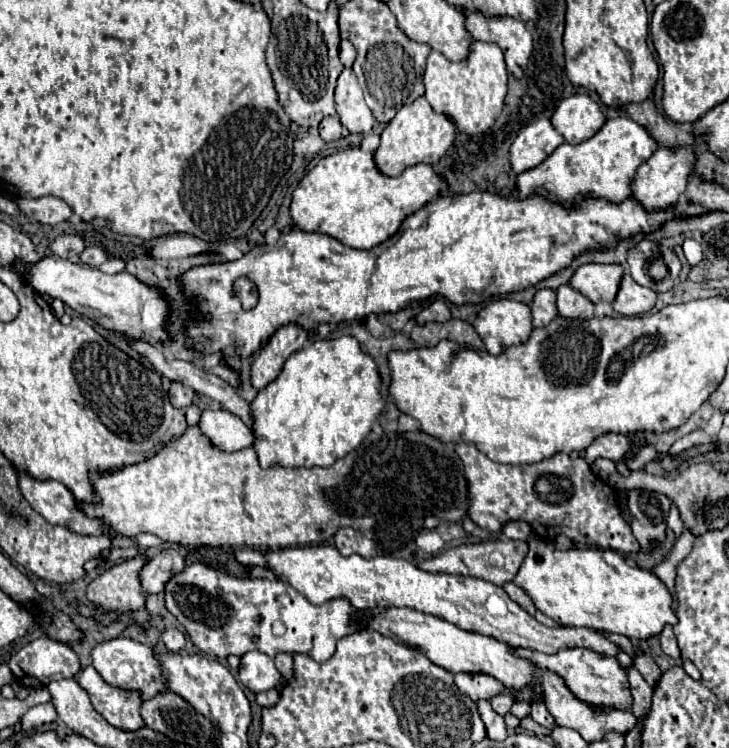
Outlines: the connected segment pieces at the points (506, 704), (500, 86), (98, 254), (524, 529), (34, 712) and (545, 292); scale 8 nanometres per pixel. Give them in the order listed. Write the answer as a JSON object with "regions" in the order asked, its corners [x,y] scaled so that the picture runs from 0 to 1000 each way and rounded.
{"regions":[[[[684,928],[684,930],[676,930],[674,936],[674,947],[682,952],[682,955],[687,955],[687,957],[693,957],[695,952],[698,952],[698,947],[701,947],[701,941],[704,941],[704,936],[701,936],[701,930],[693,930],[693,928]]],[[[649,56],[646,72],[635,83],[619,83],[602,70],[591,70],[586,78],[586,91],[580,99],[583,131],[597,150],[616,155],[627,174],[652,182],[671,174],[690,147],[690,134],[695,126],[695,94],[690,70],[679,59]]],[[[119,329],[119,332],[111,337],[108,345],[111,345],[114,353],[128,356],[128,358],[136,358],[136,356],[147,348],[147,340],[144,340],[139,332],[133,332],[133,329]]],[[[706,695],[706,698],[693,701],[690,703],[690,714],[695,719],[701,719],[701,722],[720,722],[720,725],[726,725],[734,717],[728,703],[723,698],[717,698],[717,695]]],[[[70,939],[51,941],[32,957],[32,976],[40,979],[51,971],[59,971],[59,968],[67,968],[75,963],[78,963],[78,952],[75,952],[75,944]]],[[[756,385],[737,388],[726,412],[728,412],[728,422],[731,422],[731,436],[739,439],[745,433],[753,433],[759,425],[764,425],[761,390]]]]}

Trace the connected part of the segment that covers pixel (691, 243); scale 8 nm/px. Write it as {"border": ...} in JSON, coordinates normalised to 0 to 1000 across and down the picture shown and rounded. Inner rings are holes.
{"border":[[[940,318],[934,332],[937,332],[940,345],[945,348],[945,353],[948,353],[948,356],[953,356],[953,353],[962,348],[962,329],[959,329],[959,324],[953,324],[951,318]]]}

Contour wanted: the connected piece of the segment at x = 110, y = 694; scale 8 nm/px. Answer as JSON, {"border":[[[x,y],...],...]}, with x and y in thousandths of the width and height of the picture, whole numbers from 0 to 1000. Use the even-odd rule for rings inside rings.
{"border":[[[119,890],[106,904],[108,917],[122,928],[130,949],[158,973],[188,976],[196,971],[196,960],[191,957],[193,930],[188,925],[174,925],[150,917],[128,890]]]}

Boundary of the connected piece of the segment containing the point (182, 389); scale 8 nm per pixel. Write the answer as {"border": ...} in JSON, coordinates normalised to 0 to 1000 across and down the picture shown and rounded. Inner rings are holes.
{"border":[[[235,511],[235,519],[232,519],[232,535],[240,545],[257,545],[262,537],[265,537],[265,529],[267,524],[246,511]]]}

